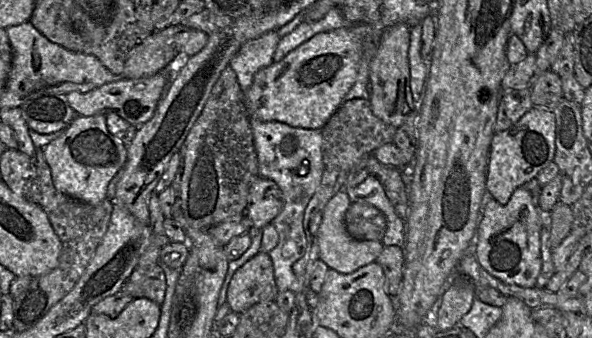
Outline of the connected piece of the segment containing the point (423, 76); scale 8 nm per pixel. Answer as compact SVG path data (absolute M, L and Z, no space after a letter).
M417 24L411 28L408 59L410 66L410 89L415 102L415 110L421 107L424 87L428 77L427 63L421 56L422 25Z

